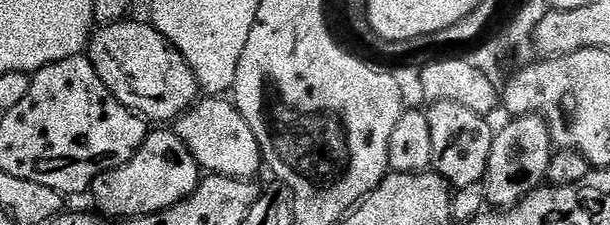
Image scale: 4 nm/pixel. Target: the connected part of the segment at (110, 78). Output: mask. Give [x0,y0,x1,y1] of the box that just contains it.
[87,20,198,124]

